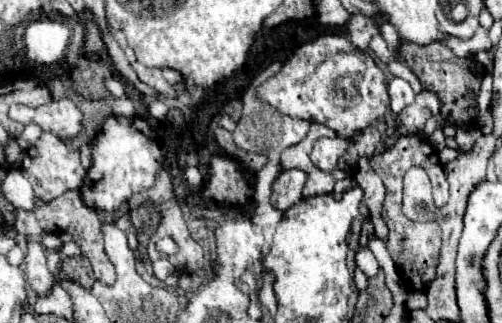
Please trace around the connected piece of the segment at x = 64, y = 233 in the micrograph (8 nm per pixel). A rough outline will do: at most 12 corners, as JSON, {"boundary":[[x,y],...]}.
{"boundary":[[78,190],[16,210],[22,236],[56,234],[76,242],[94,276],[112,284],[96,212]]}

